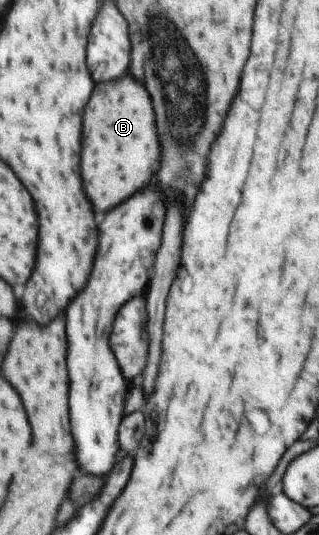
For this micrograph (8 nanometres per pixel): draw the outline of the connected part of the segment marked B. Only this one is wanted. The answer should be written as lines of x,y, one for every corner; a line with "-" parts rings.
125,74
125,78
117,78
117,82
95,84
83,112
81,144
83,186
93,204
95,220
101,224
107,210
145,188
159,170
161,144
157,138
153,104
145,86
129,74

